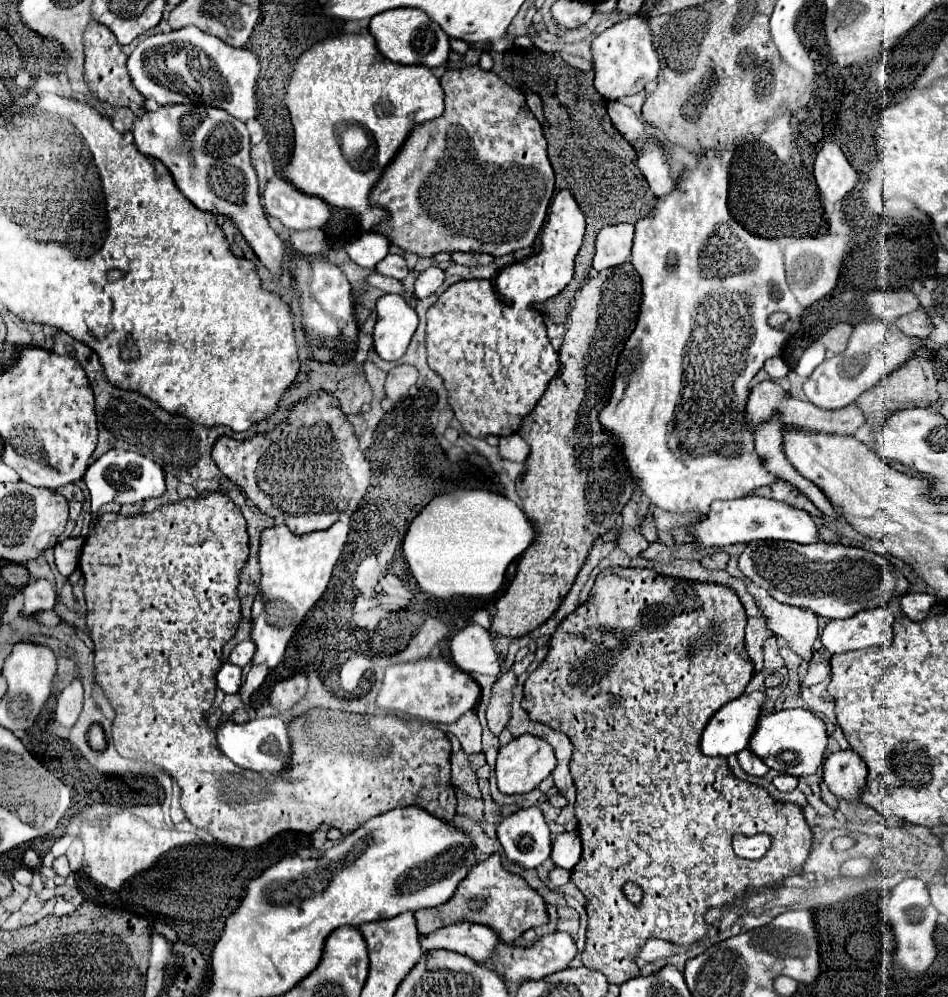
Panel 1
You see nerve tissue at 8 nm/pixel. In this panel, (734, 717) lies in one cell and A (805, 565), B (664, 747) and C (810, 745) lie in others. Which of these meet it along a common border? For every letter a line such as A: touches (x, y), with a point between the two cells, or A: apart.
A: apart
B: touches (706, 725)
C: touches (753, 731)

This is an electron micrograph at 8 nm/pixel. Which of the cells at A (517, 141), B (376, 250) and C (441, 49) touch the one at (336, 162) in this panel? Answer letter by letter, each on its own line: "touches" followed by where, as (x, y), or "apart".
A: touches (398, 152)
B: touches (368, 231)
C: touches (390, 59)

